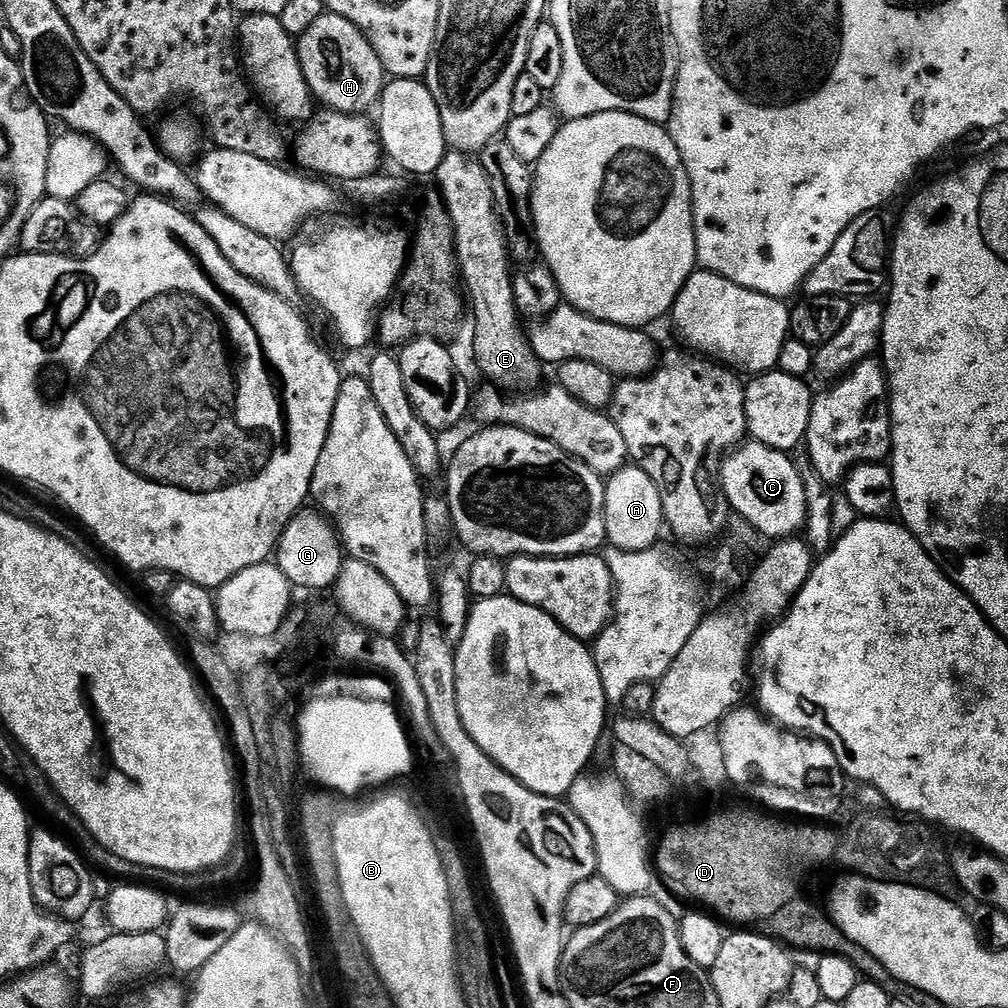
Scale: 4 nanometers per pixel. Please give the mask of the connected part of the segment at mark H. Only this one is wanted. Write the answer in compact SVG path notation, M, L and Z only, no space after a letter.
M325 11L324 16L318 18L318 22L314 22L314 26L310 26L310 30L306 30L306 34L299 36L296 50L302 66L302 74L308 83L308 91L319 103L320 100L324 103L321 105L325 109L333 112L364 114L369 111L367 108L371 104L373 107L379 101L380 93L383 92L386 83L384 67L378 54L374 54L374 46L370 46L370 42L363 32L355 28L346 18Z

